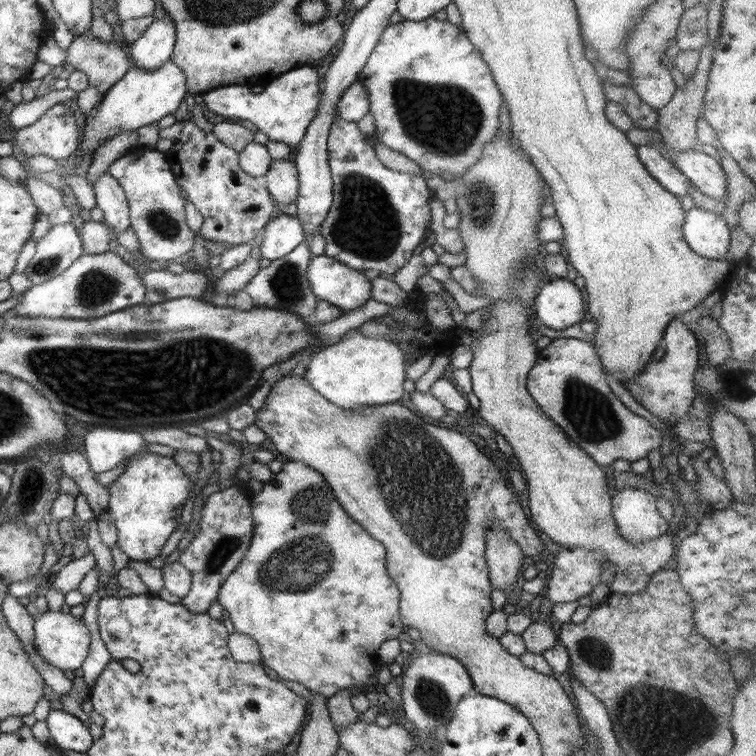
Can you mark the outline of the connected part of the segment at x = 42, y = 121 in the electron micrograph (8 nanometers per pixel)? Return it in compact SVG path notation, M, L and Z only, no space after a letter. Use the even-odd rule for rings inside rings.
M57 103L31 126L17 129L14 139L25 156L63 160L77 148L77 126L67 106Z

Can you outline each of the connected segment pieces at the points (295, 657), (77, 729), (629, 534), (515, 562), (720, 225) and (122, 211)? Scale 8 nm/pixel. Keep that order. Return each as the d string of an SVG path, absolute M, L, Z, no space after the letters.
M288 461L283 465L281 471L273 475L268 482L265 482L261 491L251 496L249 500L250 514L253 518L252 538L240 563L223 580L216 599L221 607L227 611L234 631L251 637L259 646L263 666L271 668L277 676L290 681L293 687L300 685L309 692L313 691L313 693L322 694L324 697L330 697L337 694L339 690L345 690L345 688L358 687L362 689L364 685L375 683L374 664L378 661L378 646L386 640L395 639L397 634L403 630L404 625L398 614L399 589L385 570L385 548L377 540L373 540L357 522L353 522L352 518L347 517L342 507L335 500L331 488L323 476L303 462Z
M49 709L45 722L51 739L62 751L86 753L91 747L93 741L88 728L77 717L62 709Z
M625 487L611 498L611 516L618 534L630 544L644 544L666 533L668 524L655 508L656 497Z
M496 524L486 531L485 564L488 570L488 581L491 588L511 590L517 576L521 576L524 561L521 548L515 545Z
M695 206L684 216L682 236L688 247L702 258L724 261L730 245L731 219Z
M101 173L91 184L95 194L96 207L103 213L103 219L113 229L114 236L129 226L129 206L123 189L111 175Z

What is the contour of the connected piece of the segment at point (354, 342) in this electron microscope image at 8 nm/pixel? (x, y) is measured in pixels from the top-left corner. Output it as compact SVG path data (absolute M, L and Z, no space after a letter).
M355 331L313 353L302 378L331 404L353 410L359 406L397 403L403 394L406 365L403 352L393 342L384 337L365 337Z

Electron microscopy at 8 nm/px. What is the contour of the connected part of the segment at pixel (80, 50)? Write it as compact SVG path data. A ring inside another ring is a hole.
M88 32L73 37L66 49L66 61L74 70L87 75L88 87L99 92L103 98L105 90L111 88L130 68L127 56L112 43L103 43Z

